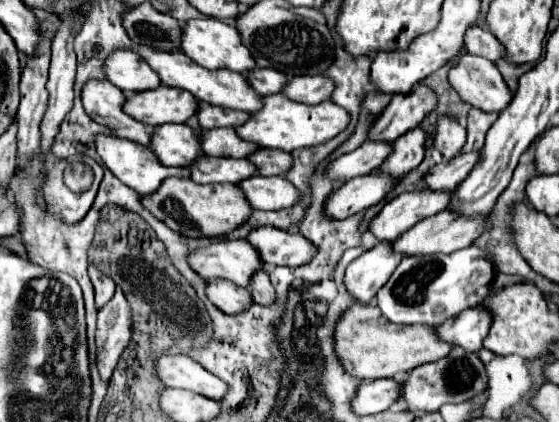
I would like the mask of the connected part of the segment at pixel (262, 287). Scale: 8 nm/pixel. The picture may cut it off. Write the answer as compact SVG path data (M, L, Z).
M258 270L252 276L250 294L252 294L252 300L258 302L258 304L270 304L270 302L274 302L274 288L272 288L272 284L268 280L268 274L264 270Z

